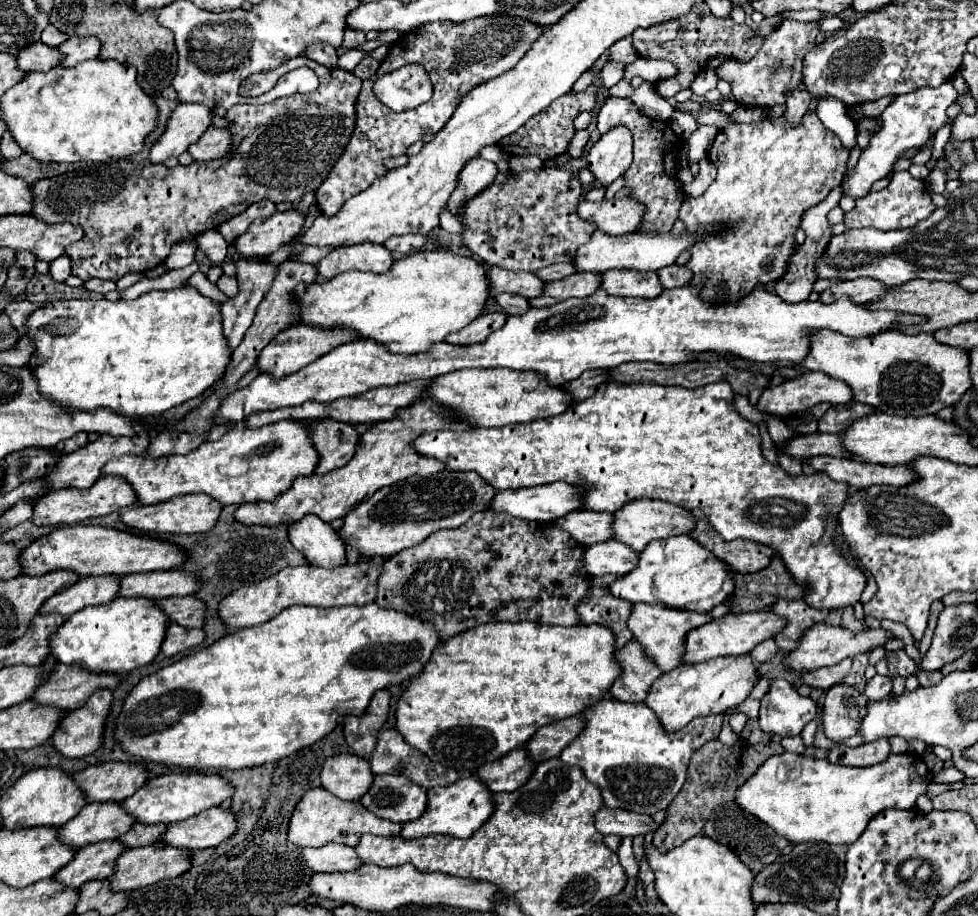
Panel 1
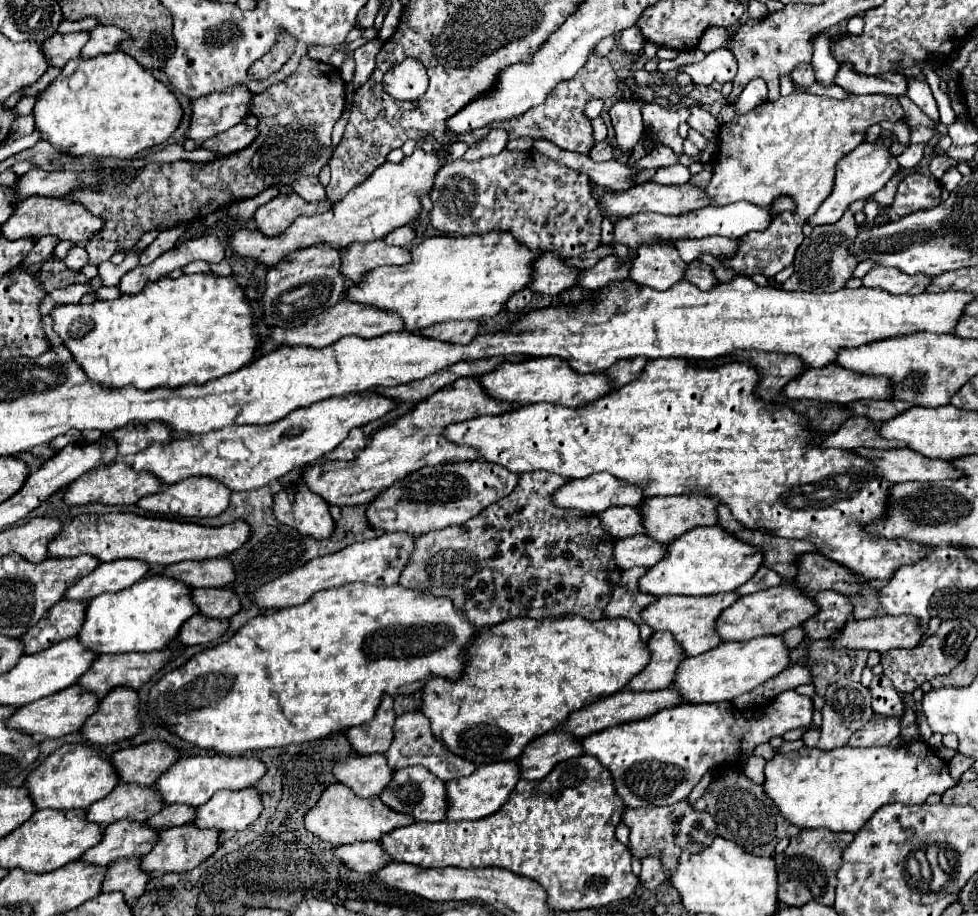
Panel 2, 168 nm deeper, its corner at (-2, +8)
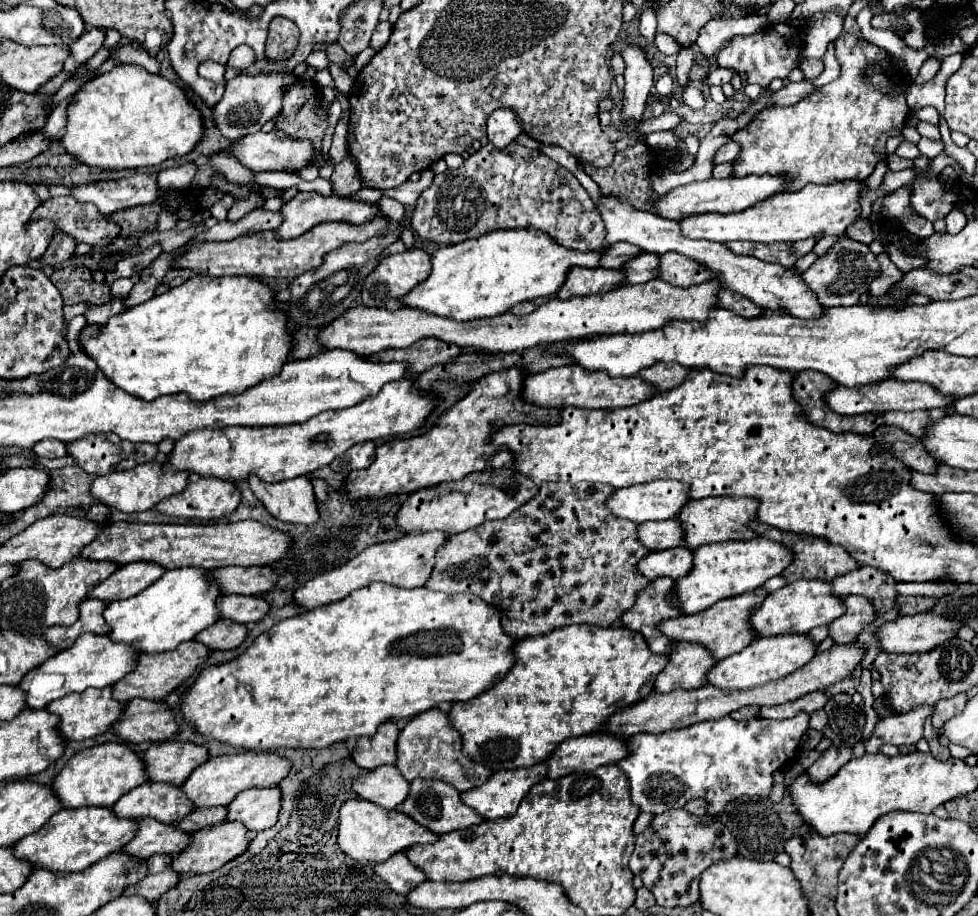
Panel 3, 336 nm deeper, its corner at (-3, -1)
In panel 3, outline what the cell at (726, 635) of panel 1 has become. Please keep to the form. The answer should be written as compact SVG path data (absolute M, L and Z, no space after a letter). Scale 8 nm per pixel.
M798 579L794 583L788 583L786 587L770 593L762 607L752 615L750 623L756 629L758 635L784 635L784 633L808 633L814 627L828 625L834 619L838 619L846 611L844 599L834 595L828 581L806 581Z

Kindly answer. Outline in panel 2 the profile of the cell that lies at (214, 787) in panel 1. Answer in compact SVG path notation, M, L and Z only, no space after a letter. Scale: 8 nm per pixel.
M191 756L179 758L165 774L155 782L155 790L161 794L163 804L187 804L201 806L219 790L241 790L253 786L263 774L265 764L255 758L229 758L229 756Z

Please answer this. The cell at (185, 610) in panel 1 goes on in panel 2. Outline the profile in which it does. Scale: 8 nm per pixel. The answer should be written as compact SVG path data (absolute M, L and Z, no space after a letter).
M193 588L191 600L209 618L231 618L239 612L239 598L227 588Z

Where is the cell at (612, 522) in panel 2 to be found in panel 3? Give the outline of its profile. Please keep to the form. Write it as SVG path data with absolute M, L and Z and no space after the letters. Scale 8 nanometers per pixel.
M676 519L646 521L646 523L638 525L638 539L640 539L640 543L646 543L646 547L652 551L686 545L686 543L682 543L682 525Z

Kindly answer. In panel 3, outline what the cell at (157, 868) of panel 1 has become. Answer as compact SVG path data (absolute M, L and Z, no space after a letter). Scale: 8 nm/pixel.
M226 821L204 827L194 833L192 845L172 859L178 873L210 873L248 849L246 827L242 823Z

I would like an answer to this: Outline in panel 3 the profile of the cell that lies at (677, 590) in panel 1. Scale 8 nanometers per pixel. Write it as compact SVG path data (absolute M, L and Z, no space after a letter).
M752 539L752 541L728 541L702 545L694 551L694 569L690 575L676 581L676 597L688 615L706 611L720 599L736 597L756 587L762 587L768 579L780 575L790 565L790 551L782 543L770 539Z

